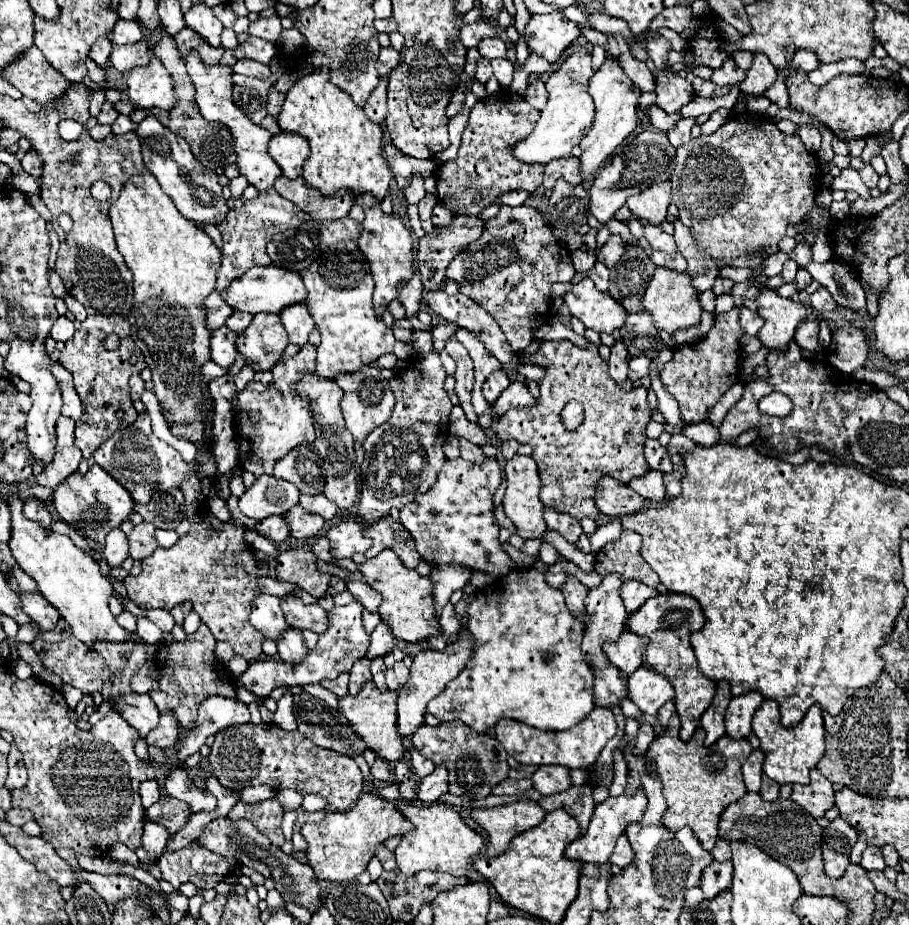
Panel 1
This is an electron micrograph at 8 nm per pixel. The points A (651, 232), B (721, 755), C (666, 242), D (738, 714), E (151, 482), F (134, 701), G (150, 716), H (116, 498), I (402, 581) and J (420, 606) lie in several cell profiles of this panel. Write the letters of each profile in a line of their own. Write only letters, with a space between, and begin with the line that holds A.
A C
B
D
E
F G
H
I J

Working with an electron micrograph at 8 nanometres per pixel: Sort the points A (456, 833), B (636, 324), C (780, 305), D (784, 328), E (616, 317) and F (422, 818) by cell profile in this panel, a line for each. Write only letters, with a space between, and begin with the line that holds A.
A F
B
C D
E

